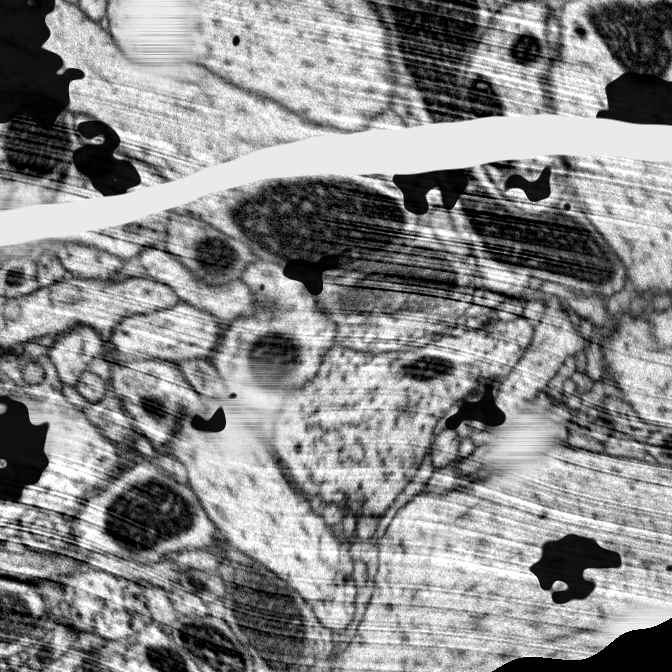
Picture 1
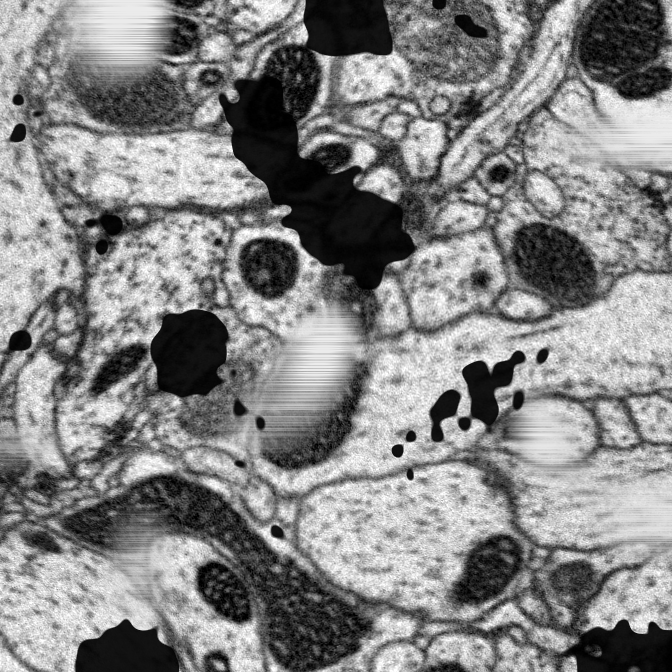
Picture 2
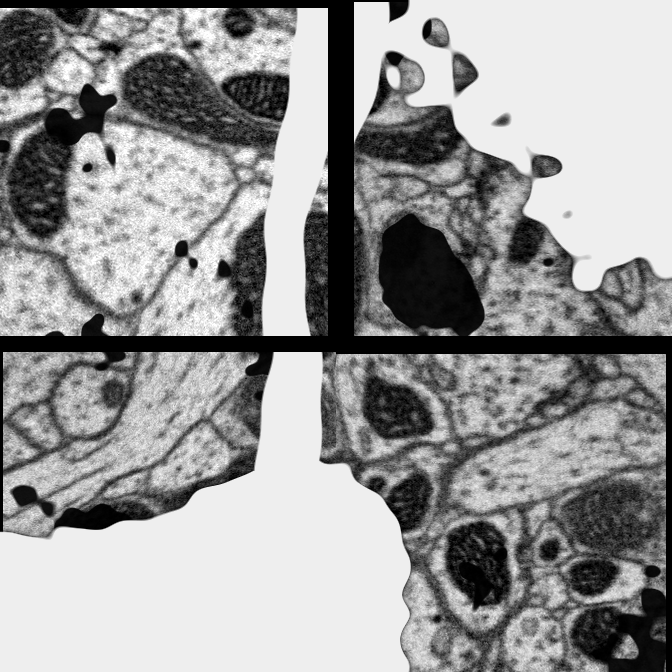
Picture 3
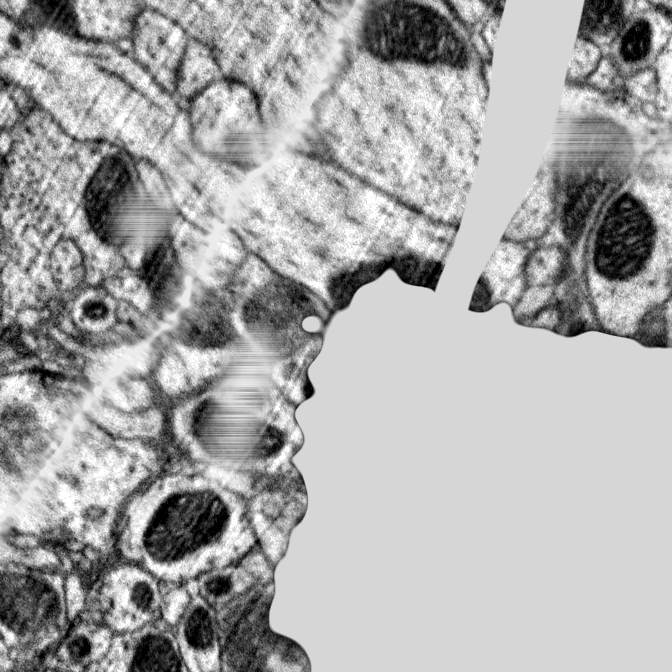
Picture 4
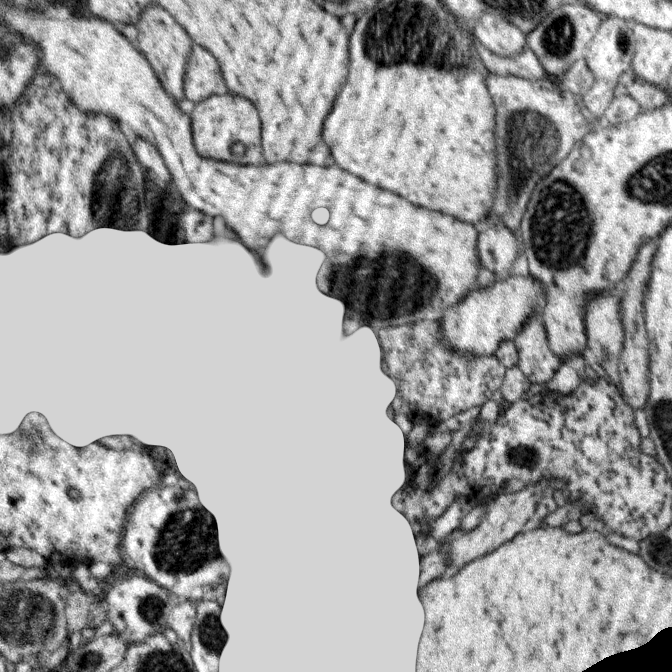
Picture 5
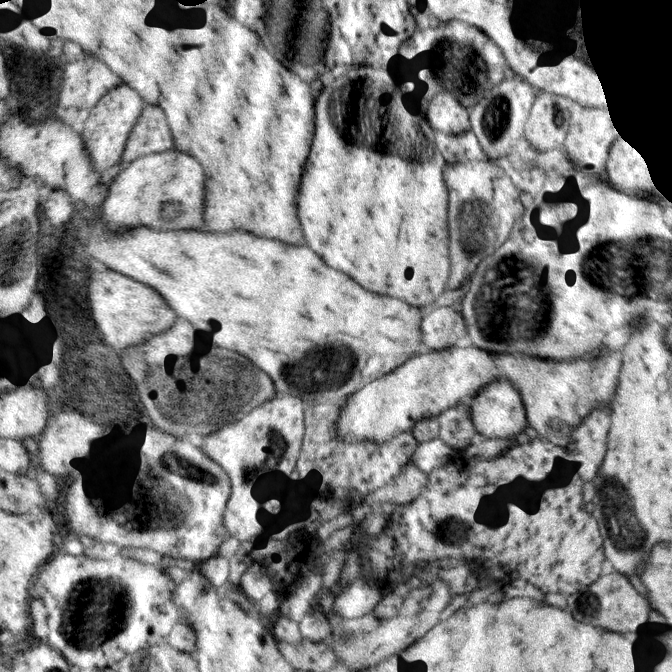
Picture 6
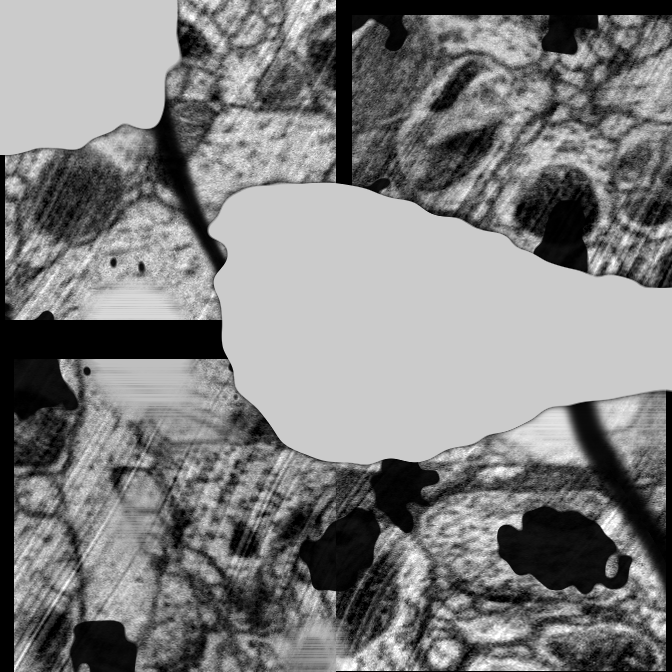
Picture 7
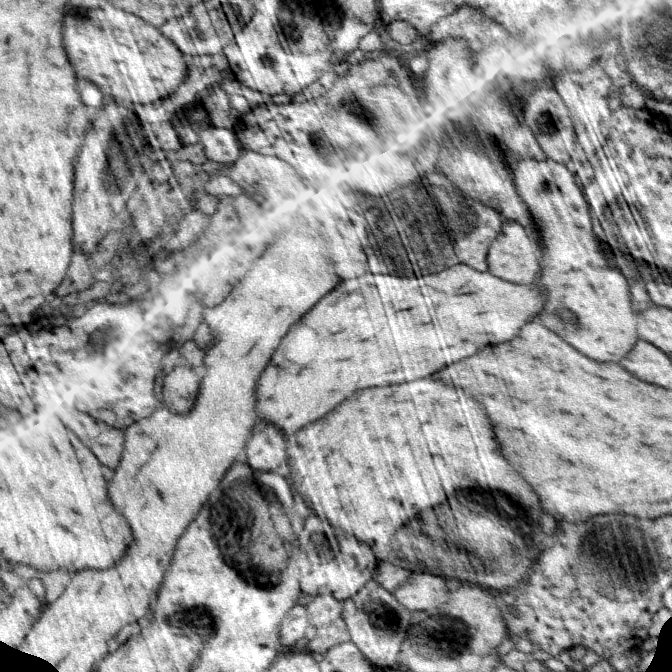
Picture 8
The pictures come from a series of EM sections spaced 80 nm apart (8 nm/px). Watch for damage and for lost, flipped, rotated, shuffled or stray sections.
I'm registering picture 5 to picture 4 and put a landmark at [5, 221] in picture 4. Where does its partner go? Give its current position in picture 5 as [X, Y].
[10, 223]

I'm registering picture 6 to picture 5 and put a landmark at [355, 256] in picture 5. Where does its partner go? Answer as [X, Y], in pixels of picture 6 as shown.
[304, 336]

